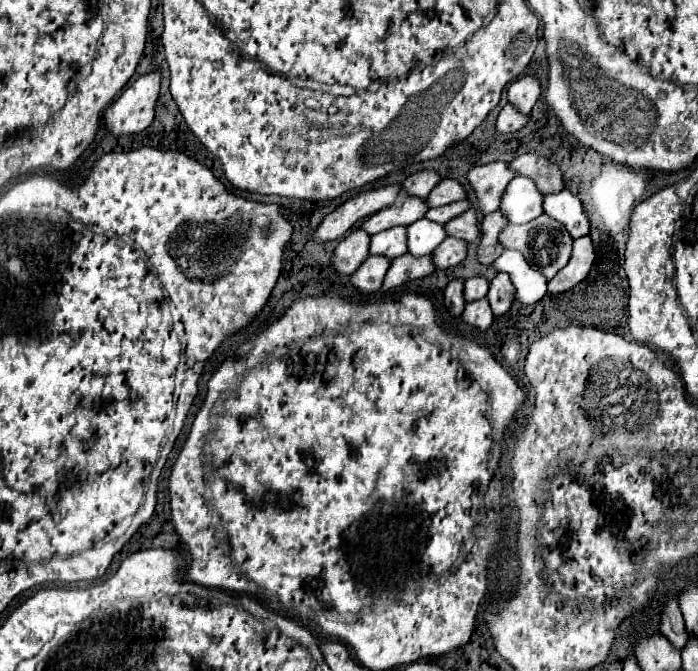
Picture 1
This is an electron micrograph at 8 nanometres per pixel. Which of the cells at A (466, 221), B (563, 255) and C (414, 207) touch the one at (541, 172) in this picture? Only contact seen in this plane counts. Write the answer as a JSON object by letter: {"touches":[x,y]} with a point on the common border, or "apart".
{"A":"apart","B":"apart","C":"apart"}

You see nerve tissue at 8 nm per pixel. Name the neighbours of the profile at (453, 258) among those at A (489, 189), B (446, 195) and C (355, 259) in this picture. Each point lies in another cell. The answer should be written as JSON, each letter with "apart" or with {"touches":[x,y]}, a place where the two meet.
{"A":"apart","B":"apart","C":"apart"}

